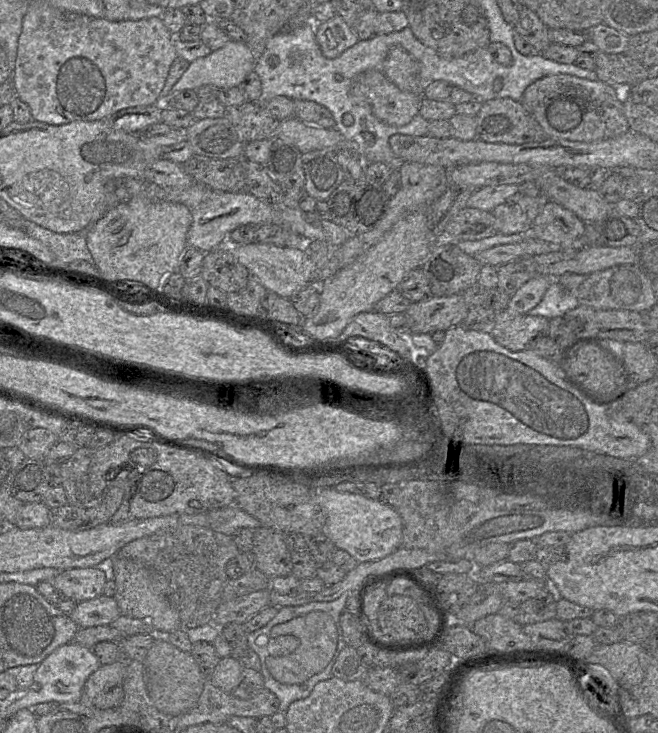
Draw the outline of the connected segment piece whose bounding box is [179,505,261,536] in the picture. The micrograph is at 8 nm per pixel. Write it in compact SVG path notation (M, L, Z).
M236 505L211 510L197 515L183 515L179 518L181 524L210 528L213 531L232 536L239 528L255 530L261 523Z

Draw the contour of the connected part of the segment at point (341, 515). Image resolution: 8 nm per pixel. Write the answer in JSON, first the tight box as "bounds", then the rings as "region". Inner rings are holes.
{"bounds":[314,487,402,563],"region":[[[333,487],[314,489],[314,492],[317,503],[326,515],[323,535],[336,549],[347,551],[358,563],[379,560],[402,546],[402,519],[394,507],[379,499],[341,493]]]}

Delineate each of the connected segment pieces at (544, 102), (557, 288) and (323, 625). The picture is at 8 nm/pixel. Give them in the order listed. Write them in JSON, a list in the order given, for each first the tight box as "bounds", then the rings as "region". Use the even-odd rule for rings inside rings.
[{"bounds":[521,74,630,142],"region":[[[570,74],[544,76],[530,84],[521,99],[524,108],[539,123],[548,139],[564,139],[578,142],[595,142],[615,138],[630,130],[624,114],[623,90],[600,80],[588,80]]]},{"bounds":[528,280,579,319],"region":[[[552,280],[541,302],[528,314],[543,316],[548,319],[563,317],[566,312],[578,307],[579,301],[575,293],[566,290],[558,280]]]},{"bounds":[247,593,354,712],"region":[[[344,593],[339,598],[333,601],[310,602],[299,606],[285,606],[282,608],[278,608],[277,614],[270,622],[268,622],[264,627],[247,634],[247,643],[249,649],[252,649],[260,659],[261,674],[264,678],[264,688],[274,693],[279,700],[278,712],[286,712],[292,702],[307,698],[311,694],[315,685],[318,682],[325,681],[333,677],[332,667],[339,653],[346,646],[345,641],[343,639],[342,627],[340,624],[340,615],[344,610],[348,596],[351,594],[354,593]]]}]

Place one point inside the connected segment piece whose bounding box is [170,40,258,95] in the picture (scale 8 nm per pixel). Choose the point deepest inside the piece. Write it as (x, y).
(227, 67)

